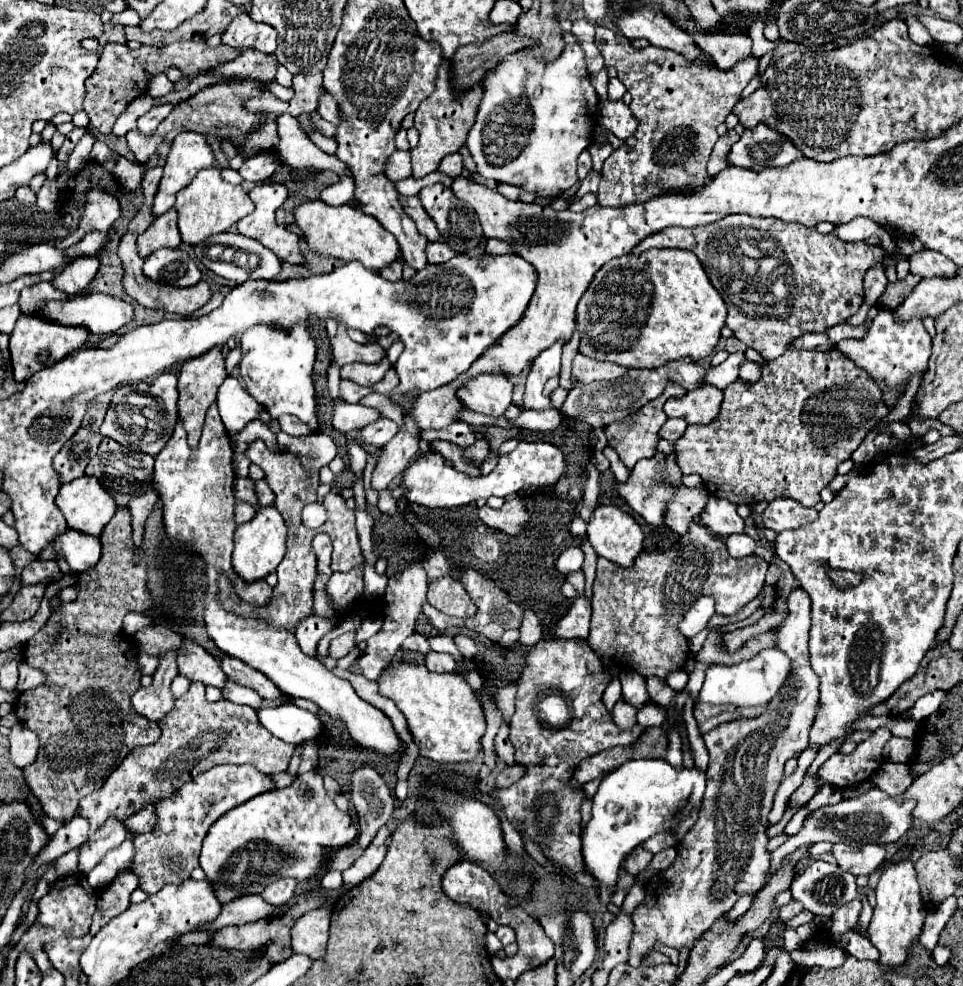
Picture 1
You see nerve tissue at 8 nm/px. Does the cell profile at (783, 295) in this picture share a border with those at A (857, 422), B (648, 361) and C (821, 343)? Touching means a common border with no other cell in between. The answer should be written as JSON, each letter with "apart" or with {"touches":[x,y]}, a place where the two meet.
{"A":{"touches":[777,358]},"B":{"touches":[701,265]},"C":{"touches":[802,336]}}

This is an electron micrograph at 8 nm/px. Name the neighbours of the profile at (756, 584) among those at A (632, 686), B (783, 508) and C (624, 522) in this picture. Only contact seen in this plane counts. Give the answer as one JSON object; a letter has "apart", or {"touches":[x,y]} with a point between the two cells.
{"A":{"touches":[634,671]},"B":"apart","C":{"touches":[618,565]}}

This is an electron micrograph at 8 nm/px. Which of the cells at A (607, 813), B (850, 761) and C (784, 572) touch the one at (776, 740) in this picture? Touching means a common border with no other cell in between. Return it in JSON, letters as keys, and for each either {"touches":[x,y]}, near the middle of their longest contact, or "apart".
{"A":{"touches":[704,789]},"B":"apart","C":{"touches":[787,598]}}

